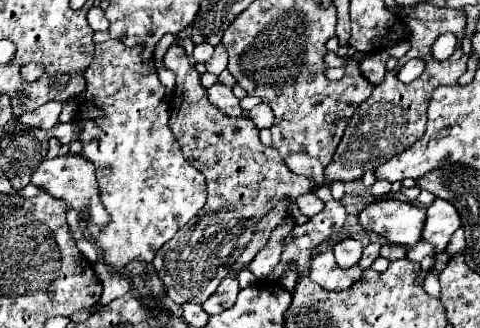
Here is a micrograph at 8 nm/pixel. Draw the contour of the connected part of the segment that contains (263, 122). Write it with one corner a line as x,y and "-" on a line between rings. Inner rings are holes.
260,104
260,106
254,106
250,110
250,118
252,122
256,124
256,128
272,128
274,124
274,114
272,114
272,108
268,104

